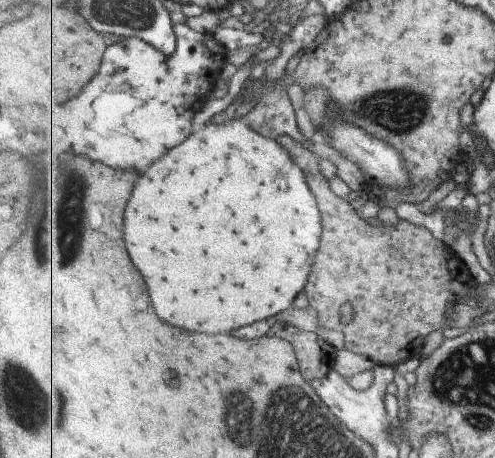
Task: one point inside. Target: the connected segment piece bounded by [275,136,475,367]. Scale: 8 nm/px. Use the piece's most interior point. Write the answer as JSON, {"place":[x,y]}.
{"place":[400,280]}

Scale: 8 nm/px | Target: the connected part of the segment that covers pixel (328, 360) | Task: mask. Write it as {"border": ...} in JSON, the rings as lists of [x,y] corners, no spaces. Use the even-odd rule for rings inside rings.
{"border":[[[277,322],[269,336],[277,336],[293,344],[307,380],[323,377],[334,368],[337,351],[326,345],[317,333],[301,331],[291,324]]]}

